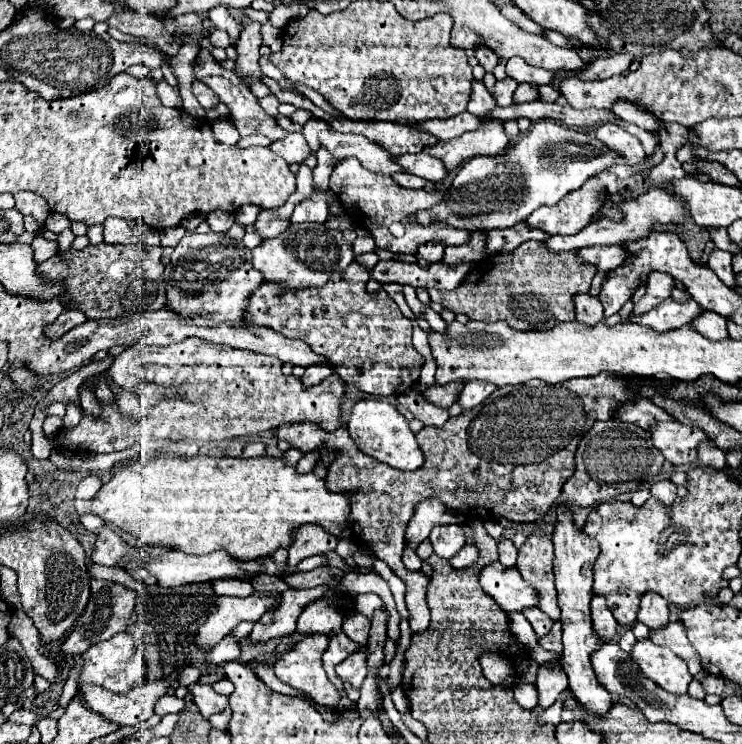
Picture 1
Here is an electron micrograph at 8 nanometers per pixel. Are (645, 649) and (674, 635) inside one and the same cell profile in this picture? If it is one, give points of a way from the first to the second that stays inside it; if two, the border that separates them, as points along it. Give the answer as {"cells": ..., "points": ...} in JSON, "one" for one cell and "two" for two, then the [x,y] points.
{"cells":"two","points":[[650,638],[659,645],[670,647],[672,652],[683,658],[690,674],[694,678]]}

